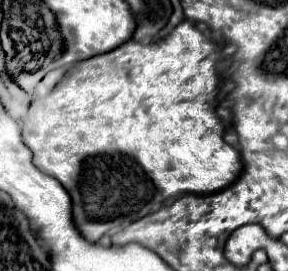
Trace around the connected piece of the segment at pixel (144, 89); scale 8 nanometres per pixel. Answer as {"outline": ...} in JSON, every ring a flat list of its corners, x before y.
{"outline":[[184,20,164,40,148,42,148,44,128,40,128,42,124,42,124,46,118,46,112,52,76,62,72,68,68,68,66,76,56,84,56,90,52,90,44,98,36,98,36,100,30,102,28,114,22,120,22,124,24,124,22,126,22,140,34,154,34,158,32,158,34,166,40,172,56,178,68,190,68,194,72,198,74,224,76,224,76,228,78,228,78,232,82,234,84,240,98,242,106,232,110,232,114,228,126,228,128,224,132,224,132,222,148,216,150,212,158,210,158,206,170,196,218,192,218,190,226,188,228,182,236,180,236,176,240,174,240,168,242,168,240,154,238,154,236,148,232,148,230,144,224,142,224,138,222,138,224,126,222,126,222,120,218,118,218,114,214,112,214,108,216,108,214,98,216,98,218,86,220,86,220,78,218,78,218,72,216,72,216,62,220,58,220,50,222,50,222,46,218,46,216,42,210,42,194,24]]}

